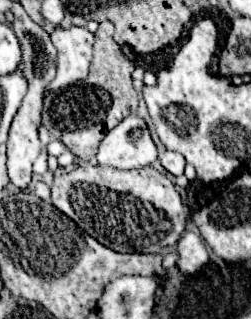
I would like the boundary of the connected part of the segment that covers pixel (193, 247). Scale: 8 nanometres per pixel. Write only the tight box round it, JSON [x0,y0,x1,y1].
[178,231,208,275]

